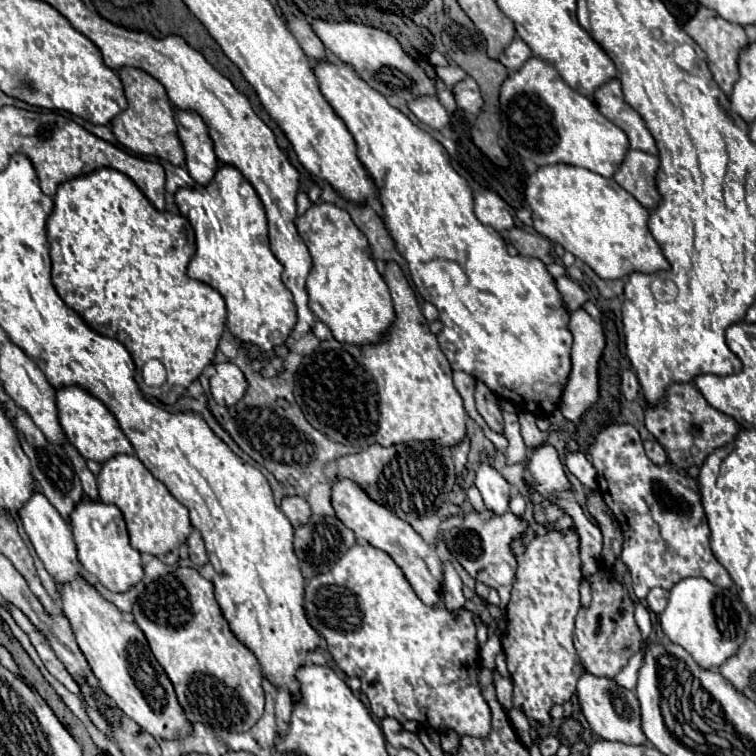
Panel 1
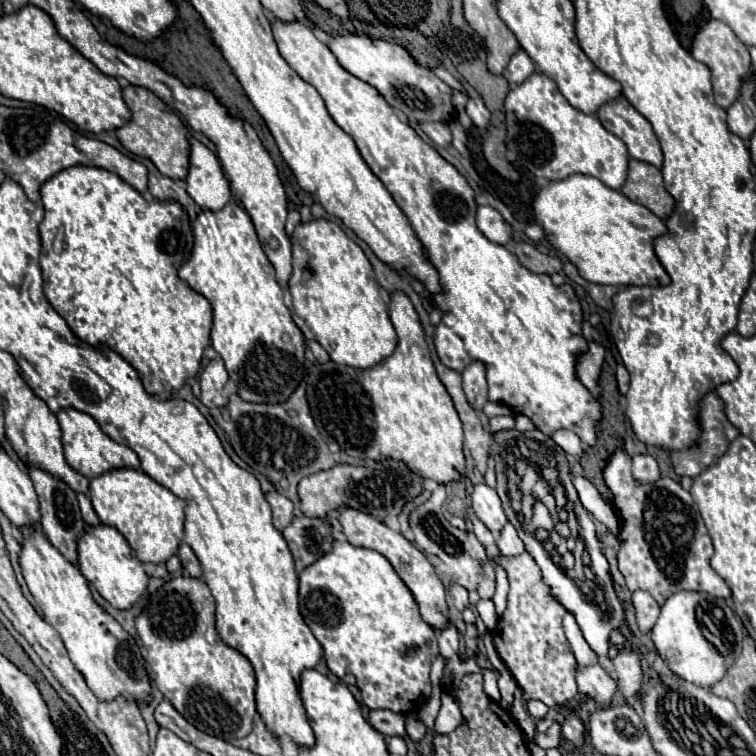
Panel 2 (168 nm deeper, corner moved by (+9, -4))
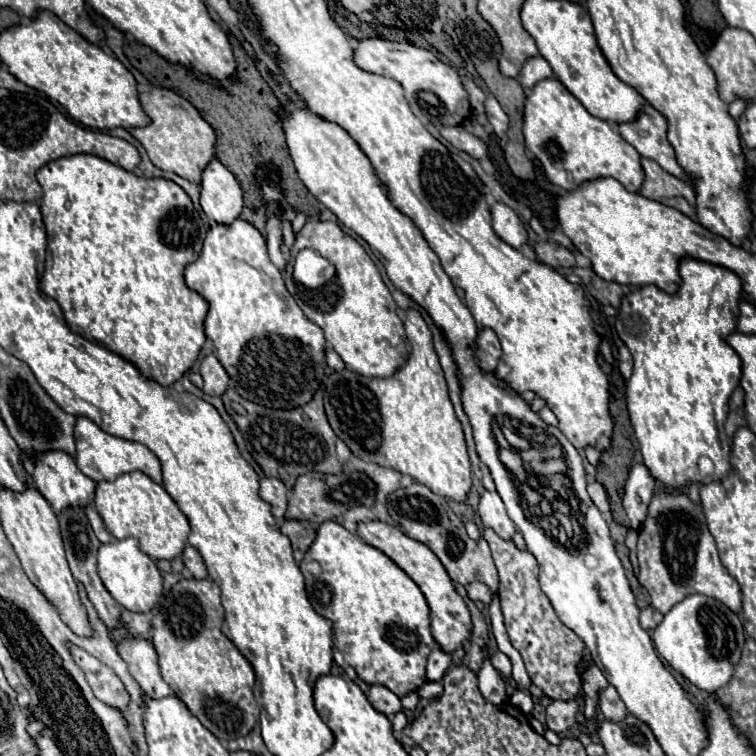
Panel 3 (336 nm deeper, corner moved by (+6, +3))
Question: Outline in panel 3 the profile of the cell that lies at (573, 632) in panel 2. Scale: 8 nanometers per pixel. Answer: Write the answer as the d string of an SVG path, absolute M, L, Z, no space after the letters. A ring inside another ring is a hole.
M585 654L585 660L589 662L589 670L583 674L583 690L585 690L584 716L586 718L592 718L596 713L599 692L601 692L603 688L607 688L609 682L607 682L607 678L599 672L599 668L595 666L595 662L591 660L589 654Z

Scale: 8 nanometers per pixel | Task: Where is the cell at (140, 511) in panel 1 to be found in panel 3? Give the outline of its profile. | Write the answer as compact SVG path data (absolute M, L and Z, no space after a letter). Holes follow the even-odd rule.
M129 472L121 474L113 482L99 482L95 490L95 510L117 540L129 536L137 538L141 550L153 560L173 560L183 554L189 536L189 522L167 490L143 472Z

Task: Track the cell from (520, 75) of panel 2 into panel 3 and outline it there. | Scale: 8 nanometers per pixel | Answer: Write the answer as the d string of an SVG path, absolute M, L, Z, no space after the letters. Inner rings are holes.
M535 56L535 58L529 58L525 62L523 70L517 76L517 82L523 88L529 88L531 90L537 82L541 82L545 78L553 78L553 70L551 70L551 66L547 64L547 60L543 56Z

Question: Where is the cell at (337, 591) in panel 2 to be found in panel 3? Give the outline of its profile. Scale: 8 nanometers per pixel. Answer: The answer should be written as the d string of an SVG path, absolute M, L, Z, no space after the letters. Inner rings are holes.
M325 520L301 562L307 596L321 616L333 622L335 662L353 666L365 684L383 684L399 698L417 690L425 678L425 664L435 640L431 636L429 606L419 586L381 550L365 544L341 524ZM317 560L321 574L313 576L305 564Z

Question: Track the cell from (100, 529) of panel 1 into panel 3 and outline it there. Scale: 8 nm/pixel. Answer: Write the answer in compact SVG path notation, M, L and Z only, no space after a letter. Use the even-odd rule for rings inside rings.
M135 538L113 540L111 544L103 544L99 548L97 562L99 576L105 588L123 608L127 608L129 612L151 612L163 590L163 576L155 566L155 562L139 548L139 542Z

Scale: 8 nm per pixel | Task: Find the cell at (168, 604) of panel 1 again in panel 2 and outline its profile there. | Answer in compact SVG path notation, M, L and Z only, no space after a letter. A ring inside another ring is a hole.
M182 575L166 581L148 597L148 603L136 617L136 631L144 647L144 659L156 673L156 687L174 705L174 709L188 719L188 723L224 741L242 739L252 731L252 719L256 713L254 669L242 653L226 647L218 637L214 627L214 597L202 579Z

